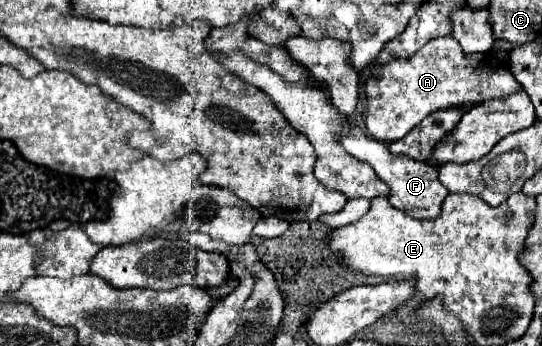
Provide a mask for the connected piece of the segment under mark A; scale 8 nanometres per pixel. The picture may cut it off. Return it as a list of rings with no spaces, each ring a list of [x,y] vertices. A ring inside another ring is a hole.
[[[452,36],[432,38],[428,44],[424,44],[418,52],[414,52],[412,58],[392,58],[386,64],[378,64],[376,60],[366,64],[366,70],[372,72],[372,76],[364,82],[364,94],[366,94],[366,130],[372,138],[380,142],[394,142],[404,138],[414,126],[418,126],[424,116],[432,114],[432,110],[444,110],[448,106],[472,106],[490,98],[506,98],[508,94],[514,94],[522,90],[522,86],[516,82],[510,68],[492,58],[490,54],[464,54],[460,44]]]

